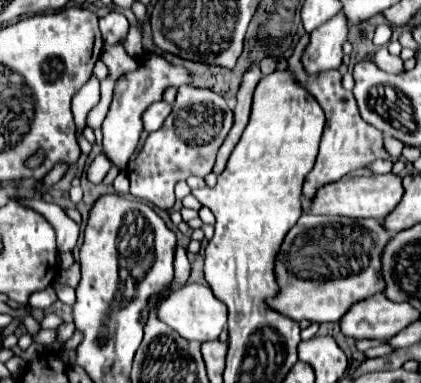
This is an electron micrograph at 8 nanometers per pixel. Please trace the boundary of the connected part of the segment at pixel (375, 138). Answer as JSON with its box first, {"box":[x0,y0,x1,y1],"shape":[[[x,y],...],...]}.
{"box":[287,34,391,202],"shape":[[[307,34],[299,40],[299,44],[295,46],[293,54],[287,60],[287,68],[293,74],[293,80],[303,86],[323,108],[327,122],[325,122],[325,130],[323,130],[323,138],[321,138],[321,148],[319,148],[319,156],[315,162],[315,168],[307,174],[305,184],[303,184],[303,196],[307,198],[307,202],[311,202],[317,194],[317,188],[335,182],[339,178],[343,178],[345,174],[359,170],[359,168],[367,168],[373,160],[377,158],[391,158],[385,148],[383,148],[383,132],[377,132],[377,128],[369,126],[357,108],[357,102],[353,98],[353,92],[347,92],[341,86],[341,74],[339,72],[325,72],[325,76],[309,76],[303,68],[301,68],[301,52],[305,50],[305,44],[309,42]]]}

